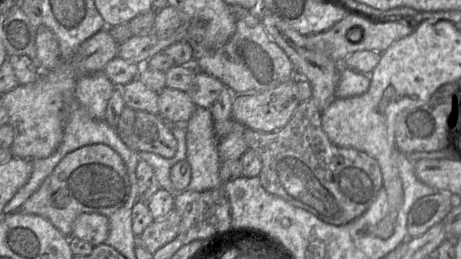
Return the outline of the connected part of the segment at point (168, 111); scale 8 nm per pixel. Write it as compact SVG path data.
M165 87L158 94L159 115L168 123L187 123L194 112L196 104L183 91Z

